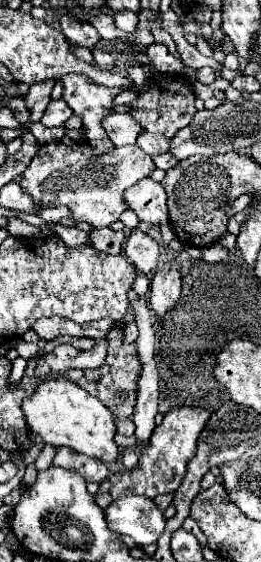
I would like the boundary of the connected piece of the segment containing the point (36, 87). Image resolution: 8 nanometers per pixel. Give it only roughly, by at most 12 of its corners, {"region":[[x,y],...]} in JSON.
{"region":[[55,78],[31,84],[25,100],[31,122],[39,122]]}

